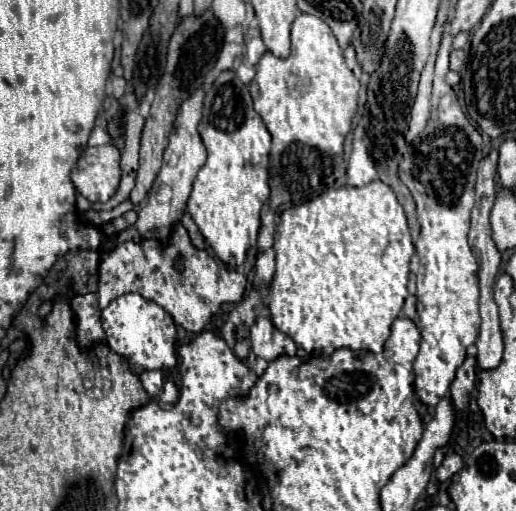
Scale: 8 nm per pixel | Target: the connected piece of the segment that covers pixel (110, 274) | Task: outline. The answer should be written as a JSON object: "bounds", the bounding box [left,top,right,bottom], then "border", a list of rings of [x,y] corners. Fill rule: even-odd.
{"bounds":[97,224,247,332],"border":[[[173,224],[167,242],[157,238],[143,238],[139,242],[127,240],[113,252],[103,252],[97,296],[99,308],[105,308],[117,296],[137,292],[165,308],[173,316],[175,324],[189,332],[201,332],[223,302],[241,302],[246,285],[247,279],[243,274],[221,266],[205,250],[195,248],[187,230],[181,224]],[[179,260],[183,262],[183,270],[175,268]]]}

